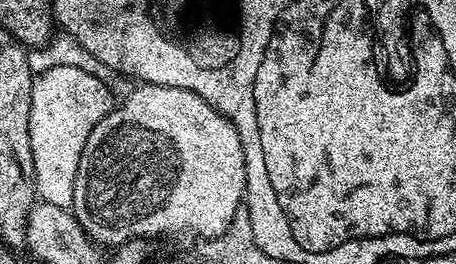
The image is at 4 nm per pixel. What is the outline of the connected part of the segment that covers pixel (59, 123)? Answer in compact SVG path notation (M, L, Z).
M55 66L34 76L31 89L31 138L34 186L38 198L59 208L70 208L74 199L75 174L79 157L91 129L115 105L115 97L105 82L94 74L71 66Z

